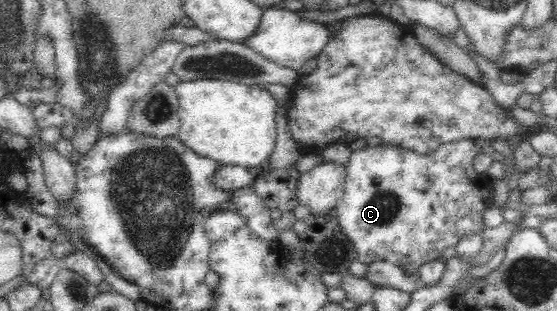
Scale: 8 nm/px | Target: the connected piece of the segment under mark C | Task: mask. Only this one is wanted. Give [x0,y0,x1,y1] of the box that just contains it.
[335,139,493,275]

